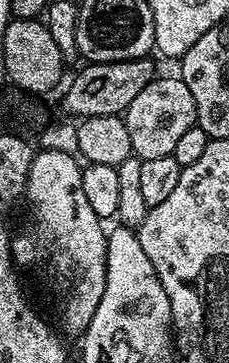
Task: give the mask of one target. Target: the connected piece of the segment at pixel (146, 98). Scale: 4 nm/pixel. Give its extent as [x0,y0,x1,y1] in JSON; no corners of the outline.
[124,76,198,159]

